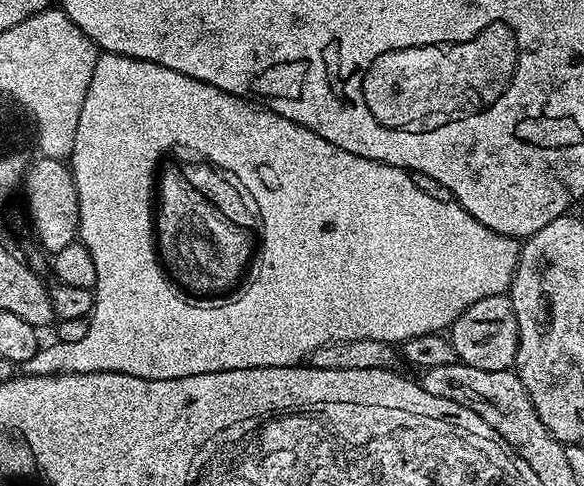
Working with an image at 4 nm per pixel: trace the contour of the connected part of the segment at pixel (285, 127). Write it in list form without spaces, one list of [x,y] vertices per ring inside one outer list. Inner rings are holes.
[[[99,52],[96,65],[92,72],[92,81],[80,110],[80,121],[76,128],[76,137],[72,153],[68,160],[74,173],[74,182],[80,203],[80,219],[78,220],[78,237],[83,245],[92,253],[92,263],[96,263],[96,283],[93,287],[94,308],[89,314],[88,335],[76,343],[60,343],[55,340],[51,345],[43,344],[24,363],[27,374],[35,373],[123,373],[136,375],[140,379],[180,379],[188,375],[204,375],[212,371],[225,369],[255,369],[256,367],[284,367],[297,365],[309,353],[324,347],[328,343],[336,343],[344,339],[376,339],[401,343],[416,335],[441,333],[449,330],[455,319],[472,303],[480,303],[480,299],[488,299],[488,295],[500,295],[509,290],[514,272],[518,266],[520,245],[515,238],[500,235],[484,223],[480,223],[457,201],[441,202],[432,199],[416,187],[410,178],[410,173],[397,169],[372,159],[364,159],[360,155],[352,155],[344,151],[344,147],[336,147],[336,143],[328,143],[328,139],[320,139],[316,131],[308,131],[308,127],[300,127],[300,123],[292,123],[292,119],[284,119],[284,115],[275,113],[273,108],[261,109],[261,104],[246,97],[237,97],[228,91],[220,91],[220,87],[212,87],[208,83],[200,83],[200,79],[192,79],[180,71],[172,71],[172,67],[160,67],[160,63],[148,63],[144,59],[125,57],[119,53]],[[166,145],[190,145],[206,153],[206,157],[214,157],[214,161],[225,163],[254,193],[258,205],[262,205],[262,217],[266,221],[266,249],[262,249],[262,273],[258,273],[258,281],[254,281],[254,289],[238,301],[238,305],[226,305],[226,309],[190,309],[190,305],[182,305],[170,289],[166,289],[166,281],[158,277],[158,269],[154,269],[154,253],[150,253],[150,217],[146,217],[146,193],[150,193],[150,169],[154,166],[154,157],[158,157]]]

